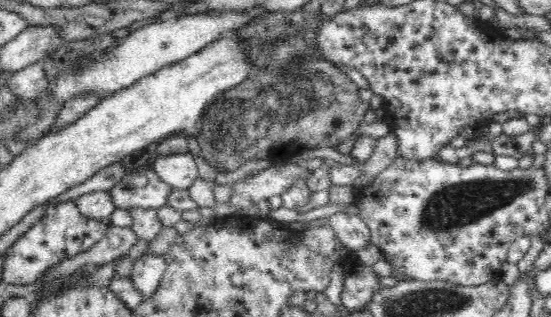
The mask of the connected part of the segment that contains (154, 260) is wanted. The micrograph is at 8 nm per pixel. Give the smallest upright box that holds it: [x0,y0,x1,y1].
[130,253,166,301]

